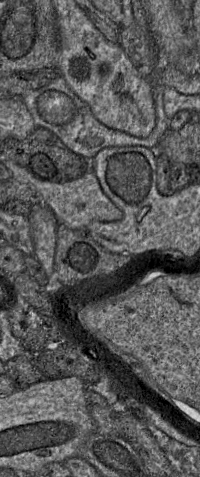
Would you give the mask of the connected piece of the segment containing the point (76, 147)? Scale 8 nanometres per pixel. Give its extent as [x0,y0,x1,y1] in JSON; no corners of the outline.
[21,75,170,159]

